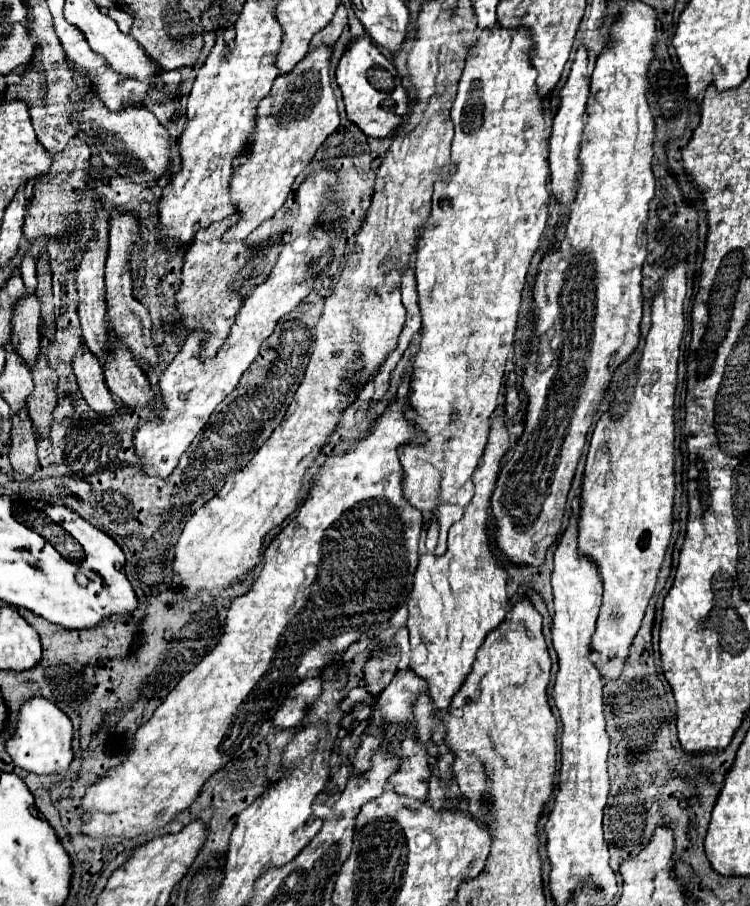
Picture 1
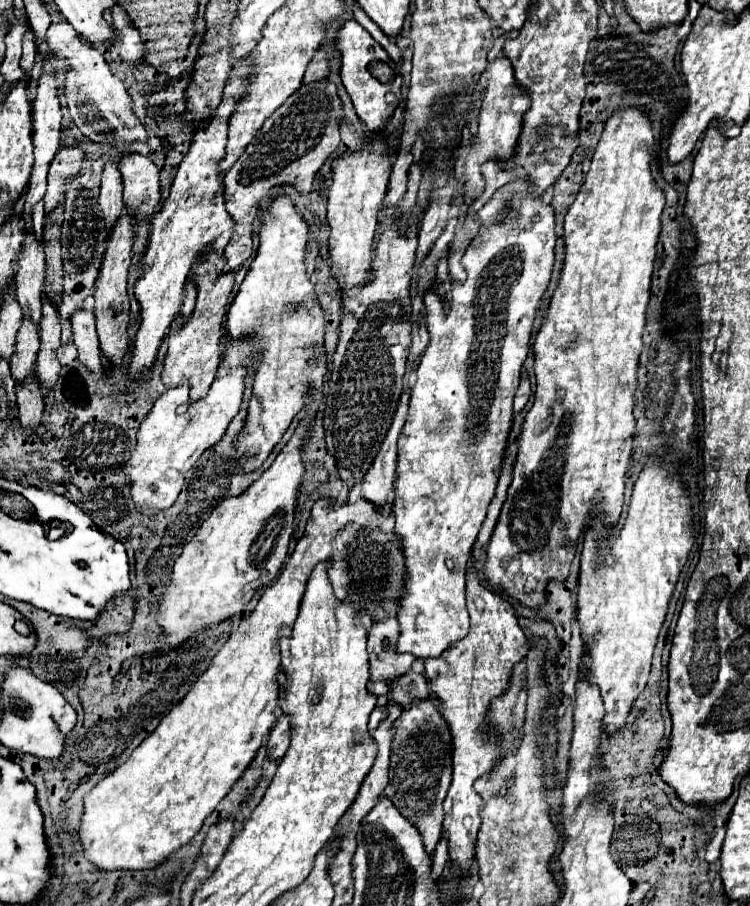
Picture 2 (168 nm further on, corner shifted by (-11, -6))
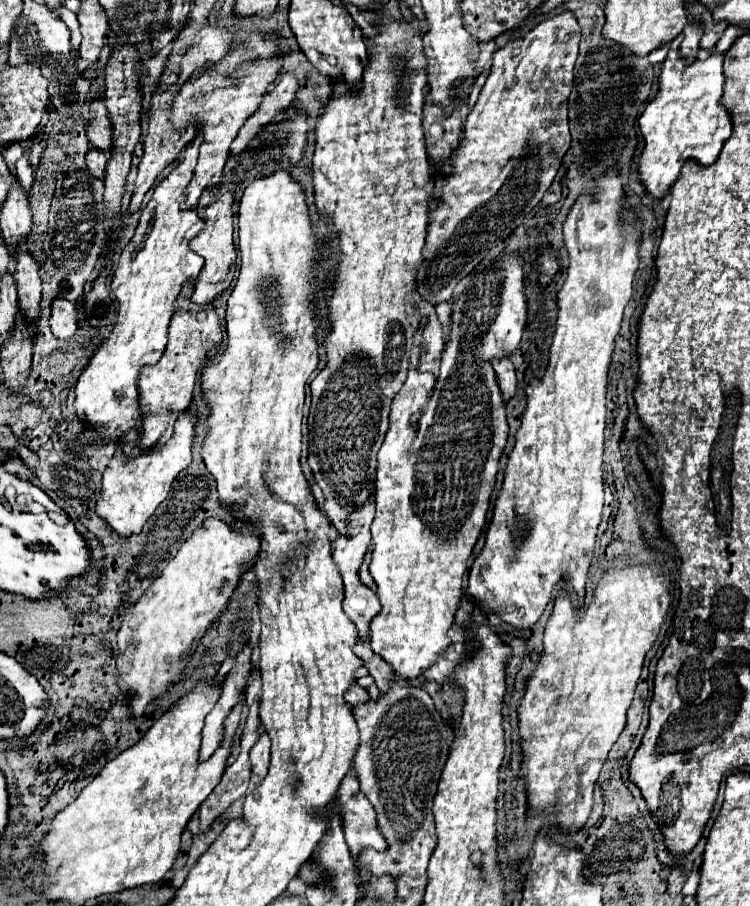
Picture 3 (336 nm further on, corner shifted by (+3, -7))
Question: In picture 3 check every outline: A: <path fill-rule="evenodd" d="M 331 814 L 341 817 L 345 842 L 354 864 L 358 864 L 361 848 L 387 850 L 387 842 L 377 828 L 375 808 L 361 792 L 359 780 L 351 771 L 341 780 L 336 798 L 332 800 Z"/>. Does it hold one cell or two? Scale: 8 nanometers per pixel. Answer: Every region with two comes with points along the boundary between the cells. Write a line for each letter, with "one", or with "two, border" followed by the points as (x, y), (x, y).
A: one

